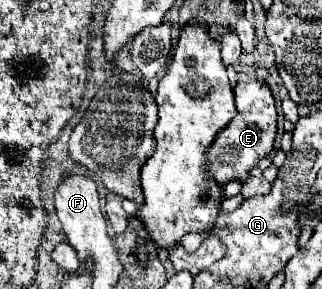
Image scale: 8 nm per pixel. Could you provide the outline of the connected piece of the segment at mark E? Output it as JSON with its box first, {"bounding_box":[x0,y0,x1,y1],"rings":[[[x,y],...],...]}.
{"bounding_box":[206,72,278,186],"rings":[[[238,72],[238,82],[234,88],[236,96],[236,116],[230,120],[226,128],[222,128],[216,134],[216,140],[212,146],[208,146],[208,166],[206,172],[220,184],[224,186],[230,180],[248,180],[250,170],[258,164],[260,158],[268,156],[274,150],[274,140],[276,140],[276,120],[278,112],[274,106],[274,96],[272,90],[266,82],[260,82],[254,72]]]}

